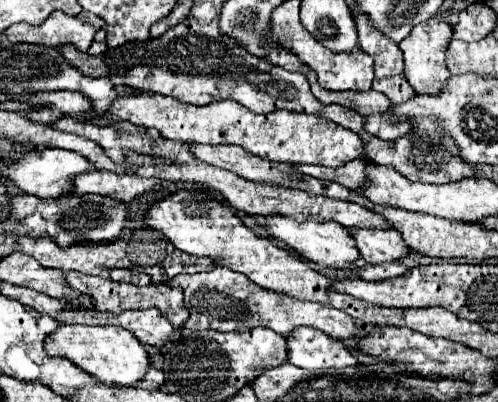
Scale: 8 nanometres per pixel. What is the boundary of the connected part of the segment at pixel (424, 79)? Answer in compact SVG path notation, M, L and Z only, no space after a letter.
M430 18L418 26L414 26L414 30L410 32L408 38L404 38L398 46L404 52L404 76L410 82L410 86L414 88L416 94L428 94L428 96L438 96L450 78L450 72L446 68L446 58L444 52L448 48L452 40L452 26L440 18Z

